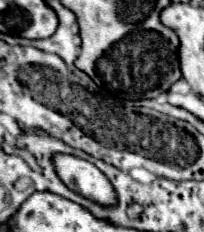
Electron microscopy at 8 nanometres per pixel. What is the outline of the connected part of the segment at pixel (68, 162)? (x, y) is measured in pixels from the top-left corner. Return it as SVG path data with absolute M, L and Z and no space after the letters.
M56 155L54 165L58 177L68 189L84 195L86 199L92 199L94 203L100 203L102 207L116 203L116 191L112 183L96 165L74 155Z

